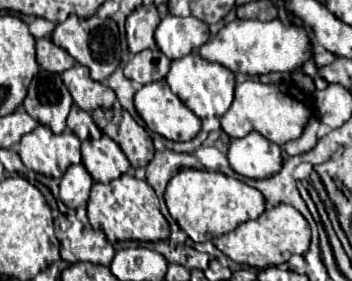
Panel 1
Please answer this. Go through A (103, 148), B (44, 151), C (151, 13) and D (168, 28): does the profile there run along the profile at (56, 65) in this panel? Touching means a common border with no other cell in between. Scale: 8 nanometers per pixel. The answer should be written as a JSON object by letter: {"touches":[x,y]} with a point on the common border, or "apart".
{"A":"apart","B":"apart","C":"apart","D":"apart"}

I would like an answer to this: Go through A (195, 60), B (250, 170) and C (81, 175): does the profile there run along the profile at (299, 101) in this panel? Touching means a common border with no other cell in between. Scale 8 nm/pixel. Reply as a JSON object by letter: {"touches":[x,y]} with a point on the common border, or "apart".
{"A":{"touches":[231,102]},"B":{"touches":[261,135]},"C":"apart"}

